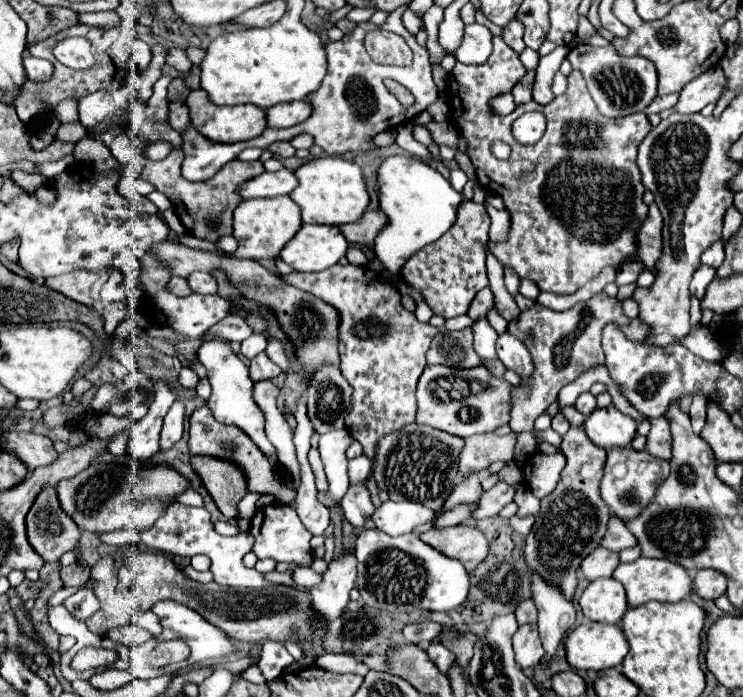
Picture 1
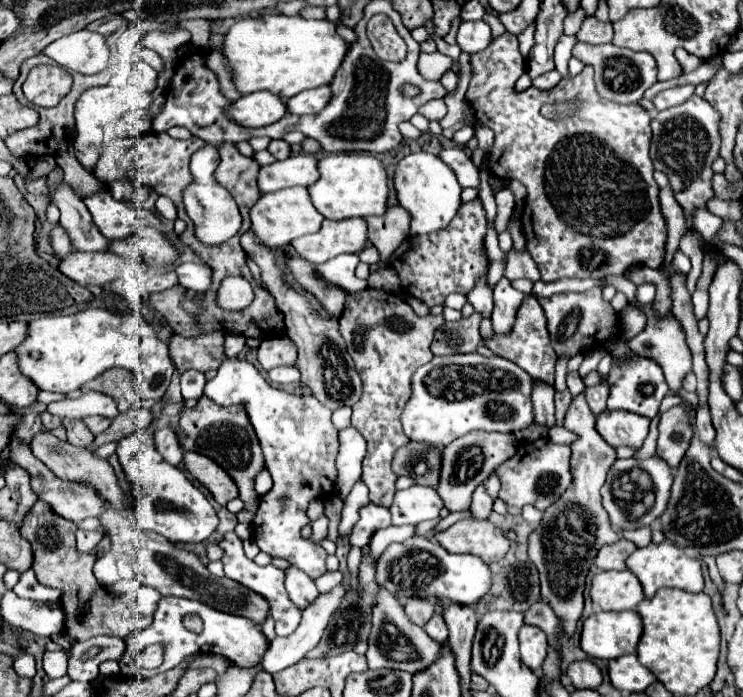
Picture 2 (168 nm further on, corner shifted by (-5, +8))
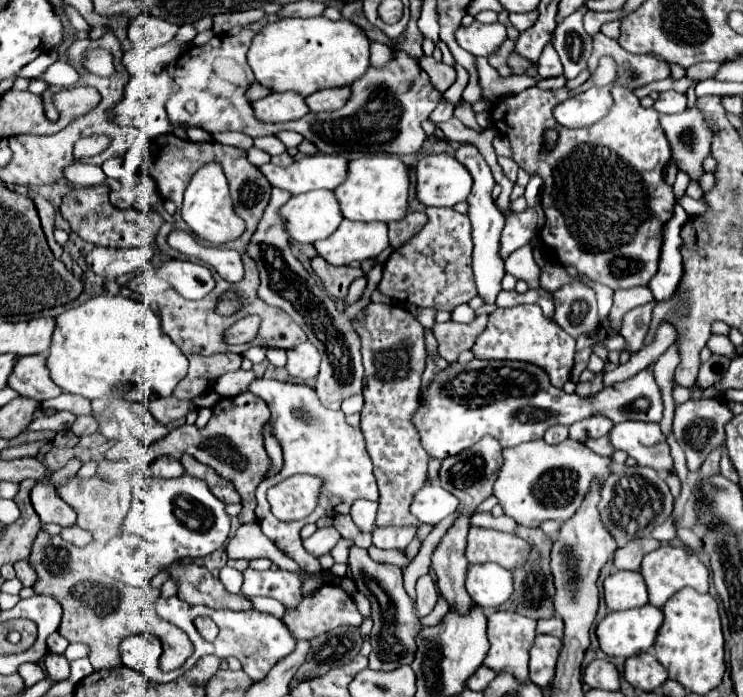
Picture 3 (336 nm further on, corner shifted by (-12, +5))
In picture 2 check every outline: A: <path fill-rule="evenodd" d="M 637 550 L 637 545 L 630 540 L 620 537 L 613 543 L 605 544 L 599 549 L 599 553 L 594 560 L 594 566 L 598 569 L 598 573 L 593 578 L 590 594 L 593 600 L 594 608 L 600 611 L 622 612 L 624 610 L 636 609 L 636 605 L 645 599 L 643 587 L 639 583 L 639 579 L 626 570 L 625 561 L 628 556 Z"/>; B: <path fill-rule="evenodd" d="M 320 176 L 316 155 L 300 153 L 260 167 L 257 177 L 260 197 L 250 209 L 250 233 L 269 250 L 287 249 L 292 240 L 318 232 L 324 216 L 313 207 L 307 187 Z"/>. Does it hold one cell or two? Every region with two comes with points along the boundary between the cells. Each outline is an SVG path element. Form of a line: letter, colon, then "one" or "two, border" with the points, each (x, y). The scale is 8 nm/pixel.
A: two, border (625, 570), (608, 569), (598, 571)
B: two, border (306, 187), (293, 185), (260, 194)

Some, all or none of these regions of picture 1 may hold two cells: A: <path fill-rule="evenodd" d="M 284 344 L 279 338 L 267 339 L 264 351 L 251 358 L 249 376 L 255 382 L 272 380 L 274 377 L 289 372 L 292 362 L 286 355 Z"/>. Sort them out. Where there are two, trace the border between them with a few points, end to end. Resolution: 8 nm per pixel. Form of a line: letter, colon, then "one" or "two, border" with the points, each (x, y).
A: two, border (262, 351), (273, 361), (283, 371)

